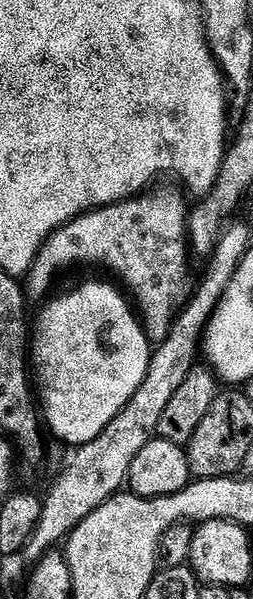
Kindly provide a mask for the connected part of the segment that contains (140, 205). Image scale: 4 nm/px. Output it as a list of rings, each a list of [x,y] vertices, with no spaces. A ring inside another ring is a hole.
[[[158,188],[115,205],[93,209],[60,226],[40,247],[33,267],[24,278],[27,298],[31,302],[49,298],[58,273],[73,265],[103,265],[115,273],[113,276],[132,298],[151,342],[165,340],[192,281],[190,283],[190,273],[186,270],[188,204],[182,198],[183,190]]]

